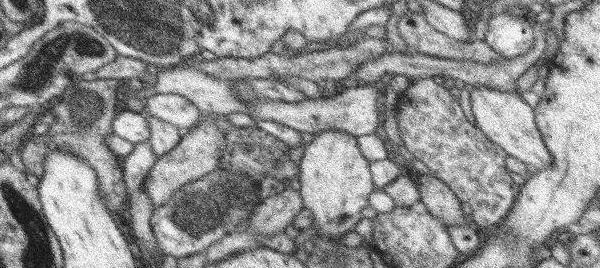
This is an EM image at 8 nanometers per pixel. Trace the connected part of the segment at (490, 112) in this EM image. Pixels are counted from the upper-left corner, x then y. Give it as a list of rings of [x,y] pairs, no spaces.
[[[475,86],[471,91],[471,111],[476,129],[508,157],[521,161],[532,171],[550,167],[550,156],[535,124],[533,107],[528,105],[518,91],[497,91],[485,86]]]

